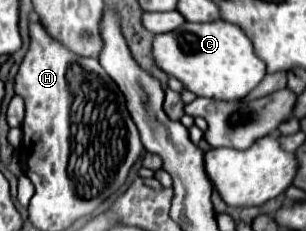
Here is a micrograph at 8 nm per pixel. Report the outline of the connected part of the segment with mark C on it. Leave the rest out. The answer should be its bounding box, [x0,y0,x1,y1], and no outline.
[153,19,267,99]

